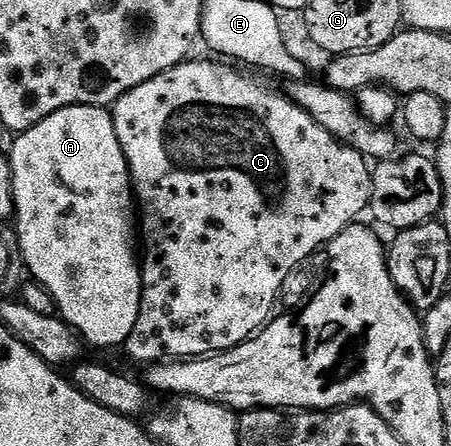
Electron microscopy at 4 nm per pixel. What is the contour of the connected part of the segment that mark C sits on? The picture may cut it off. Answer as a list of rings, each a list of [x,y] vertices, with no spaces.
[[[188,59],[186,62],[173,66],[169,70],[165,70],[161,74],[157,74],[157,78],[153,78],[149,82],[141,82],[141,86],[133,86],[133,90],[129,90],[119,100],[116,100],[110,109],[111,117],[115,123],[117,130],[117,138],[123,147],[123,153],[127,159],[127,165],[131,168],[131,183],[133,185],[133,195],[137,201],[138,211],[141,213],[141,267],[143,269],[143,297],[141,298],[141,310],[137,314],[137,326],[133,326],[133,334],[129,334],[125,345],[125,351],[142,366],[150,366],[160,362],[170,361],[172,358],[202,358],[210,356],[216,352],[228,352],[230,348],[236,348],[239,344],[252,339],[266,325],[267,321],[272,319],[273,313],[277,308],[277,301],[280,299],[283,283],[285,278],[289,278],[289,274],[301,262],[305,262],[308,256],[312,256],[314,252],[319,251],[324,244],[328,244],[333,238],[337,238],[337,234],[341,234],[341,230],[345,230],[350,224],[356,223],[360,219],[362,212],[368,211],[371,202],[371,174],[372,165],[369,163],[368,157],[362,156],[357,150],[353,150],[347,144],[342,144],[333,134],[329,134],[329,130],[325,130],[325,126],[317,126],[317,122],[313,122],[313,118],[309,118],[309,114],[305,110],[301,110],[301,106],[297,106],[282,91],[274,92],[271,88],[266,88],[263,84],[258,84],[255,80],[250,80],[243,72],[238,72],[227,62],[219,62],[214,64],[211,60],[195,60]]]

